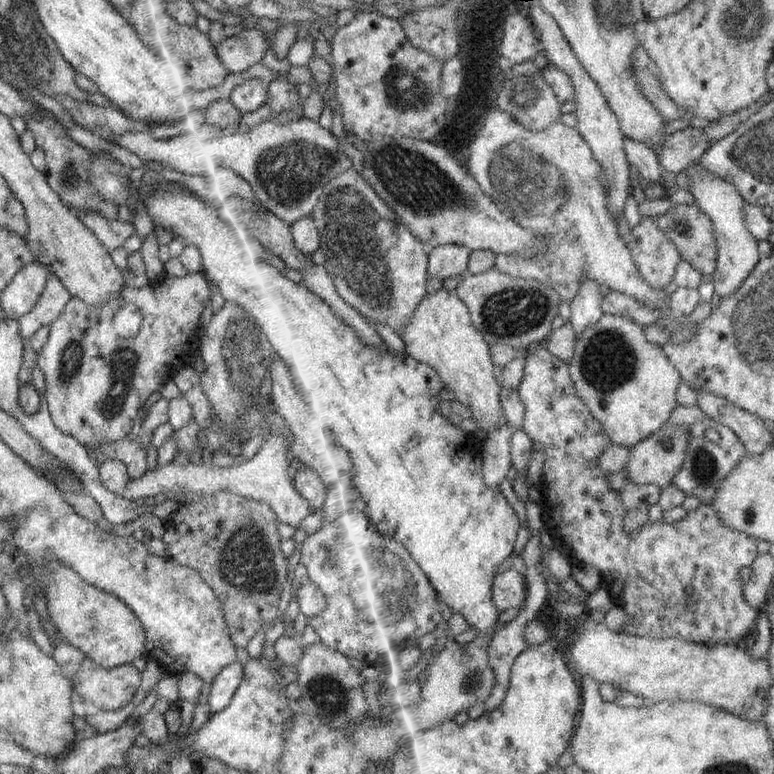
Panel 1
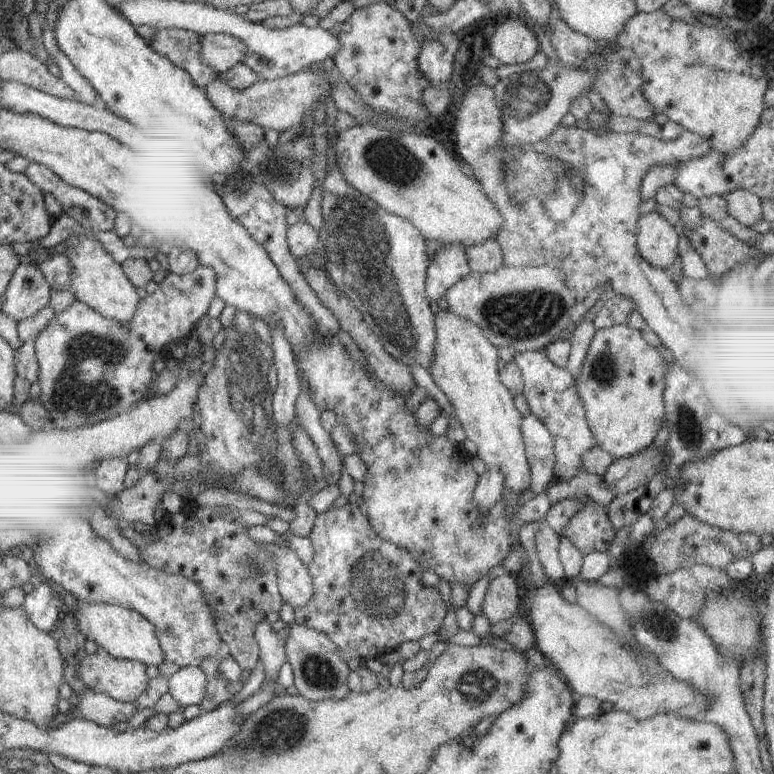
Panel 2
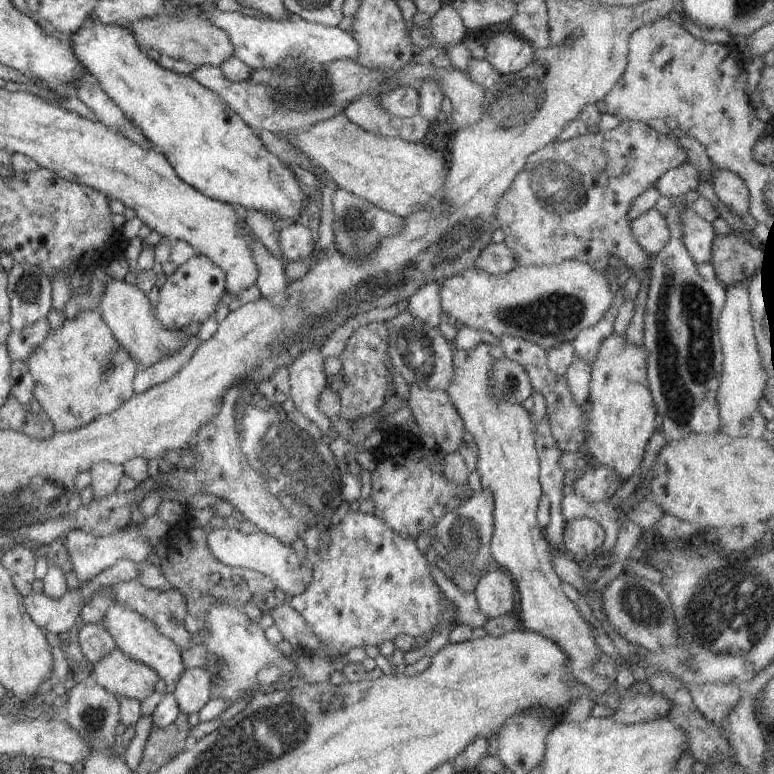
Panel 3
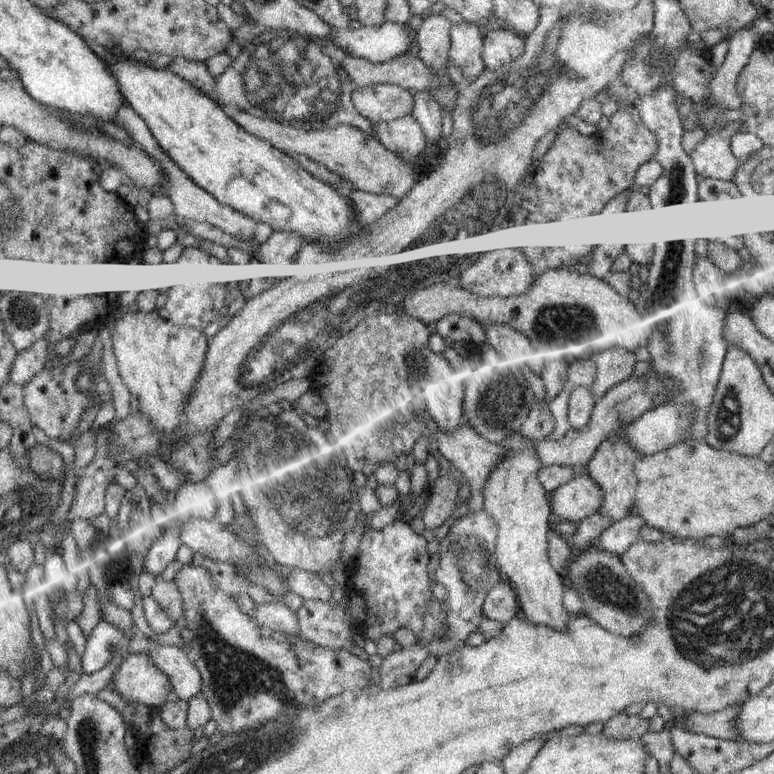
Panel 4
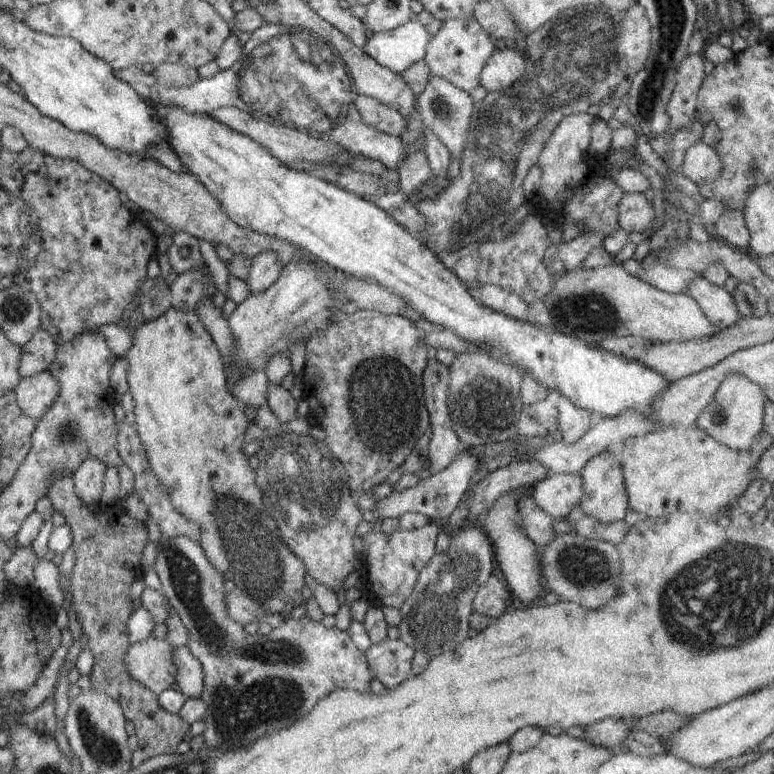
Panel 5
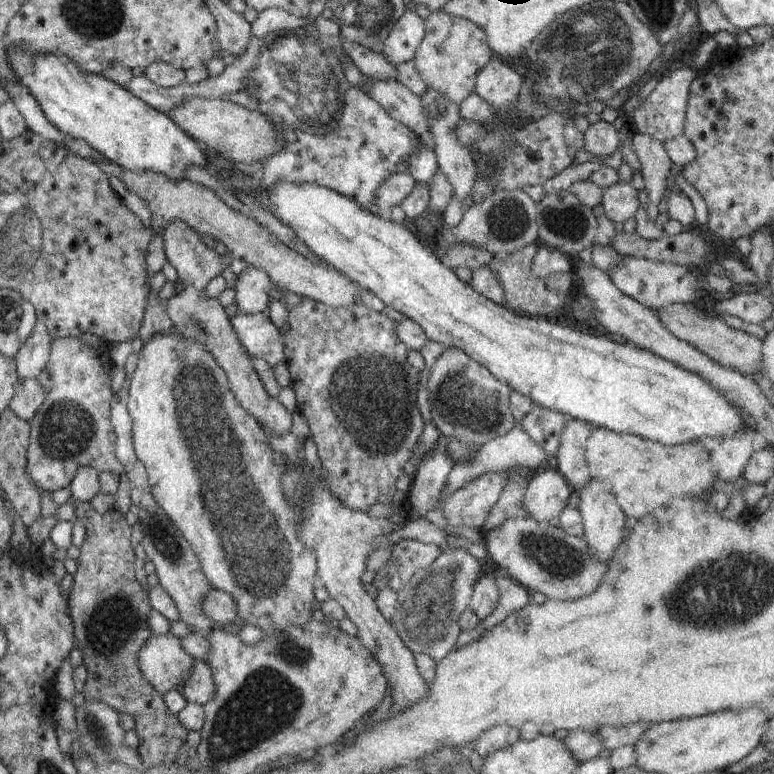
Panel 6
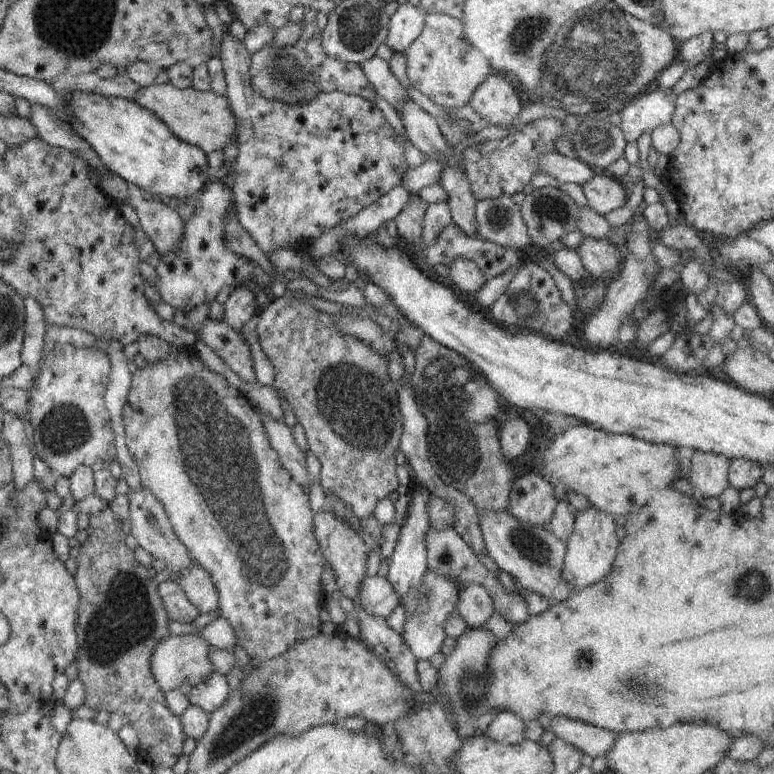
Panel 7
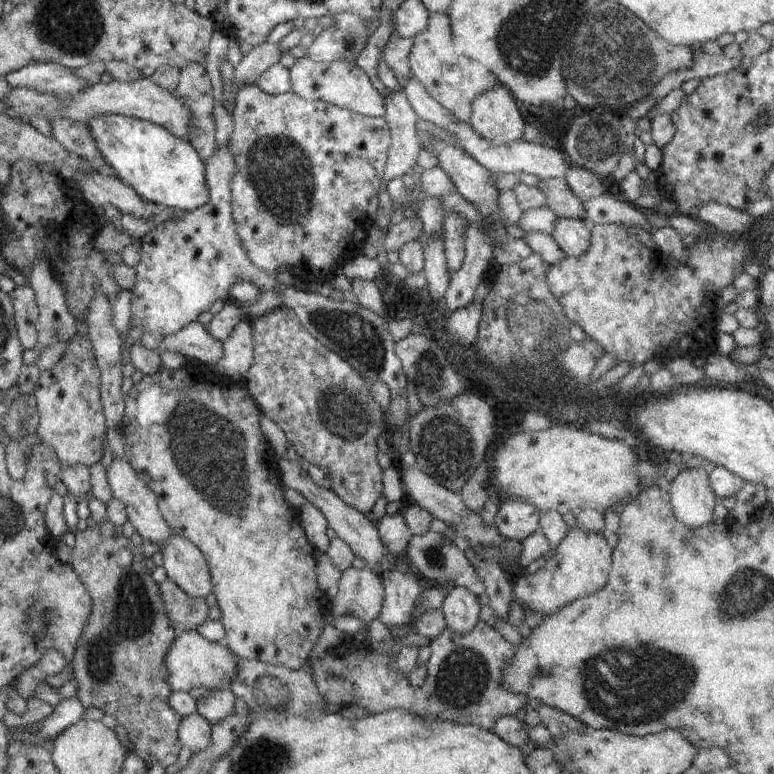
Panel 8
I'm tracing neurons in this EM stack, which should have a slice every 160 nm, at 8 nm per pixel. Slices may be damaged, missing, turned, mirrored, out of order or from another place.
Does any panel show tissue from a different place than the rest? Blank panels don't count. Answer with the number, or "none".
none

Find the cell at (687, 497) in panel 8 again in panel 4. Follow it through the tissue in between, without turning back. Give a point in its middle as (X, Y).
(744, 416)

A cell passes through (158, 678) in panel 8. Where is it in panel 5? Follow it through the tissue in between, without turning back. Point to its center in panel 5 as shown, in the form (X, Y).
(100, 591)

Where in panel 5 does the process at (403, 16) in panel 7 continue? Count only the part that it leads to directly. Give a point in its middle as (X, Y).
(398, 50)

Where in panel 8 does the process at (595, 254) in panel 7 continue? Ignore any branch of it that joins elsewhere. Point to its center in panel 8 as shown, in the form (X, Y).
(573, 236)

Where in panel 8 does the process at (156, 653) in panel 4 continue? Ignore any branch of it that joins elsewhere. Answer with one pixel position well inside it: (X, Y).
(215, 705)

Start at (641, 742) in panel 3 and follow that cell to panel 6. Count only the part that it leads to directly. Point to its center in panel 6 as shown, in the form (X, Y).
(537, 768)

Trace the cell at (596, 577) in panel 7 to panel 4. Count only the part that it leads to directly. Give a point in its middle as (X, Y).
(612, 469)

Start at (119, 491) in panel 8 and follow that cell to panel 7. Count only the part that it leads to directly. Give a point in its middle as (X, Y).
(150, 524)

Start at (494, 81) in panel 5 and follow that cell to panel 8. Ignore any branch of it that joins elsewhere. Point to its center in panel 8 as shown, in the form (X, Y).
(495, 113)

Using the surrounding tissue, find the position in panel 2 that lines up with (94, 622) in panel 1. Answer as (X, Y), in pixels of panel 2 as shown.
(93, 619)

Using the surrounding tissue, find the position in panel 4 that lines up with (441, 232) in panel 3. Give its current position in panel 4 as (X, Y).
(437, 228)

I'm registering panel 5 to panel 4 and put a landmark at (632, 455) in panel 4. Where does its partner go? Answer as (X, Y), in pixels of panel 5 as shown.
(628, 443)

